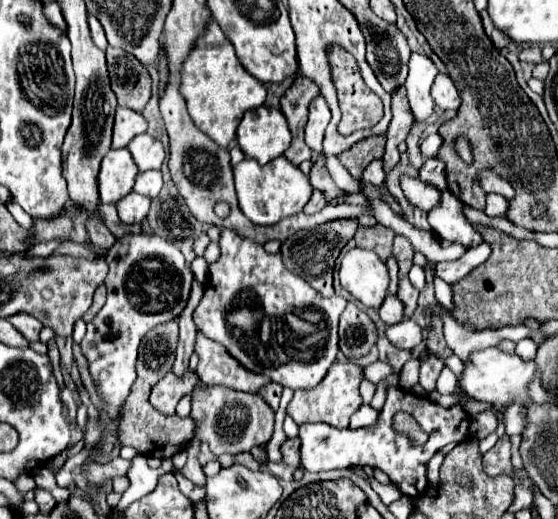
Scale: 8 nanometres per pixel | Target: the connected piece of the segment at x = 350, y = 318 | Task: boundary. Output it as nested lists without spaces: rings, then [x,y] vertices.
[[[349,302],[339,320],[339,348],[347,358],[361,358],[377,342],[375,322],[357,308],[355,302]]]

